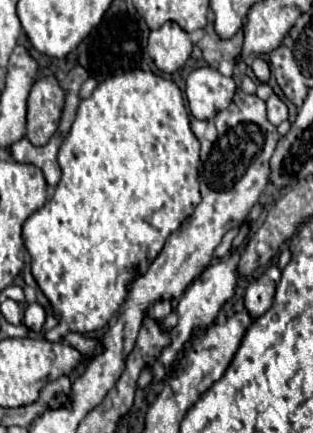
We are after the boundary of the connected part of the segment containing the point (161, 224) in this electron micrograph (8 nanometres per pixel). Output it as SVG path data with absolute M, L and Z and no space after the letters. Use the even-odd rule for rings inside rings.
M129 71L117 77L111 77L107 81L103 81L93 93L91 97L83 99L79 109L77 109L77 117L71 125L69 135L65 137L65 141L59 147L57 162L63 175L59 185L55 187L55 193L51 197L51 201L47 201L39 211L35 211L25 223L23 223L23 243L31 255L31 273L39 285L39 289L45 293L45 297L49 299L53 311L59 315L59 323L57 327L45 332L44 337L49 341L61 341L67 333L93 333L93 331L101 331L107 327L109 319L121 309L125 297L127 297L127 289L131 289L131 281L143 273L143 269L147 269L147 265L151 265L151 261L161 253L167 237L187 219L187 215L193 213L193 209L197 207L197 203L201 201L199 195L199 141L195 139L195 135L191 133L189 127L189 113L185 109L183 103L183 95L179 91L179 87L169 81L163 79L151 71Z

